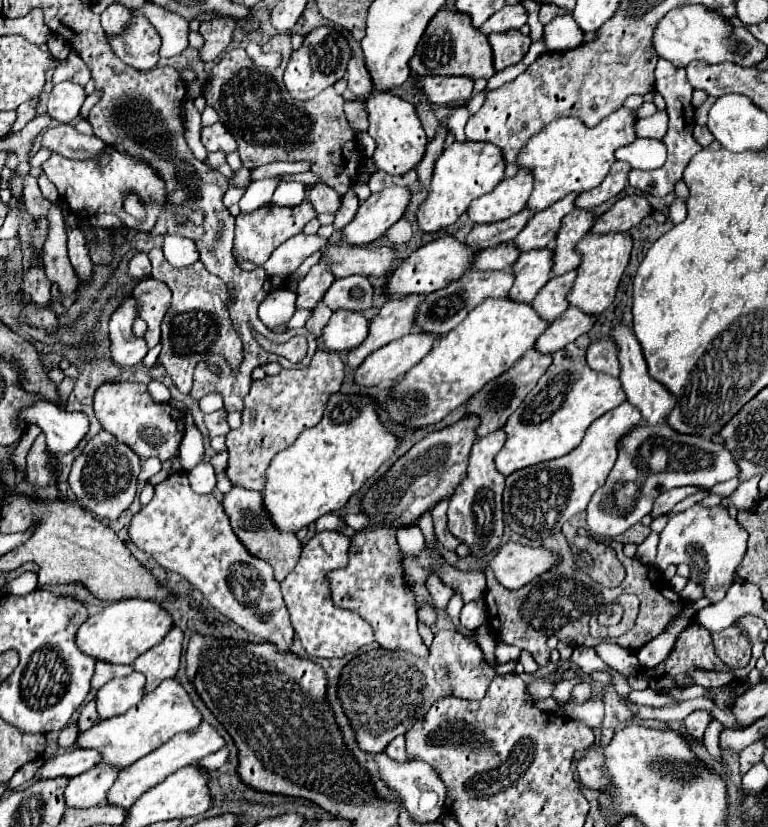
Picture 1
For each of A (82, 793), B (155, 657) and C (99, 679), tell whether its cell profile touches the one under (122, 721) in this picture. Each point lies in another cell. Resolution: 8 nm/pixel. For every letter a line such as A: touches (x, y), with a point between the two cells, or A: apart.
A: touches (108, 767)
B: touches (160, 683)
C: apart

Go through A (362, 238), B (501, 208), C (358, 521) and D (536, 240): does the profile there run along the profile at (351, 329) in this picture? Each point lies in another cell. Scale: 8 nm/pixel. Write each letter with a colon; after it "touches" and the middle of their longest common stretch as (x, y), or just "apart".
A: apart
B: apart
C: apart
D: apart

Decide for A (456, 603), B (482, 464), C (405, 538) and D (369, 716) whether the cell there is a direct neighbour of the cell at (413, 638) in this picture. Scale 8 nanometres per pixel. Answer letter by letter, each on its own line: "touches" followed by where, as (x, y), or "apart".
A: apart
B: touches (466, 470)
C: touches (397, 532)
D: touches (407, 651)

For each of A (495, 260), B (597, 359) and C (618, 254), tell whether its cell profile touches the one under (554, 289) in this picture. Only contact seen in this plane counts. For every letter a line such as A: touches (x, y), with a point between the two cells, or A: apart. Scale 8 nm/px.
A: apart
B: apart
C: touches (569, 289)

